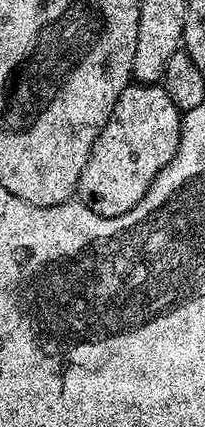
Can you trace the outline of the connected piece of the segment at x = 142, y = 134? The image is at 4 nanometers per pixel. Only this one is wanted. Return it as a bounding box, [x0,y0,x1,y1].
[77,82,183,217]

